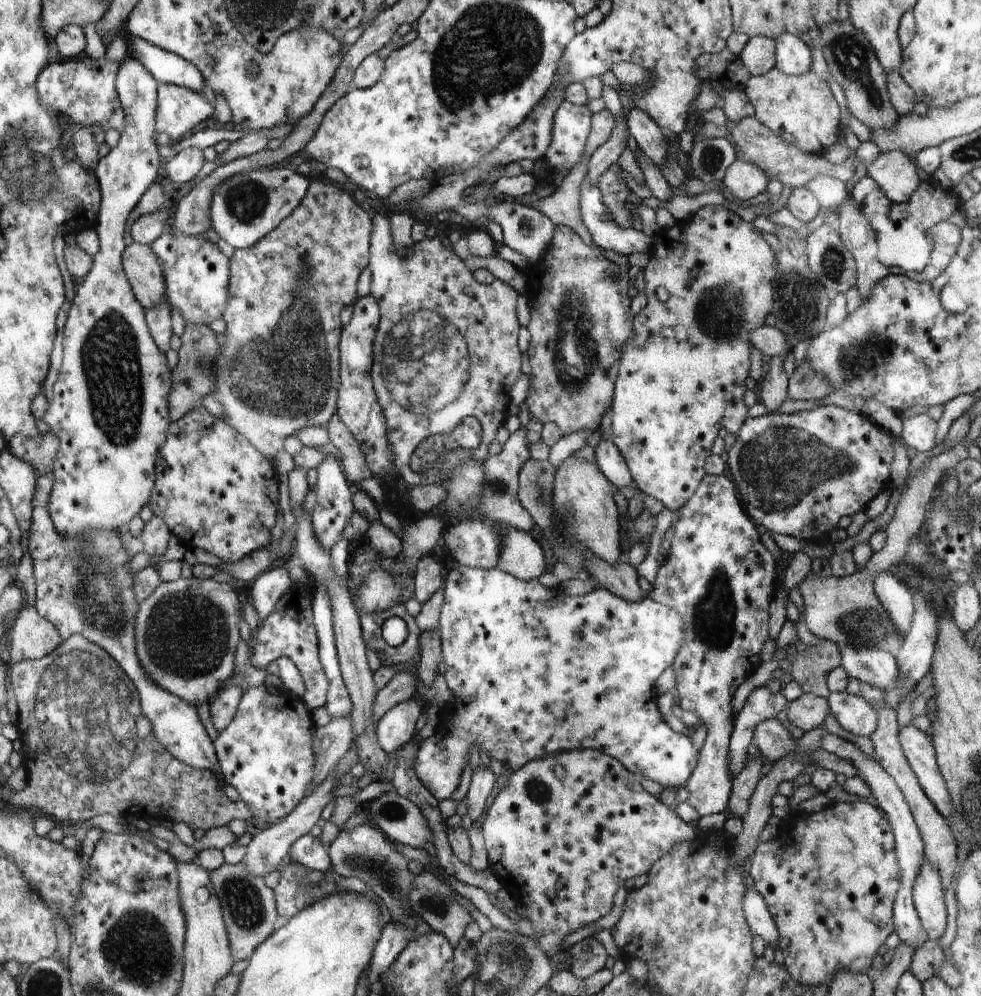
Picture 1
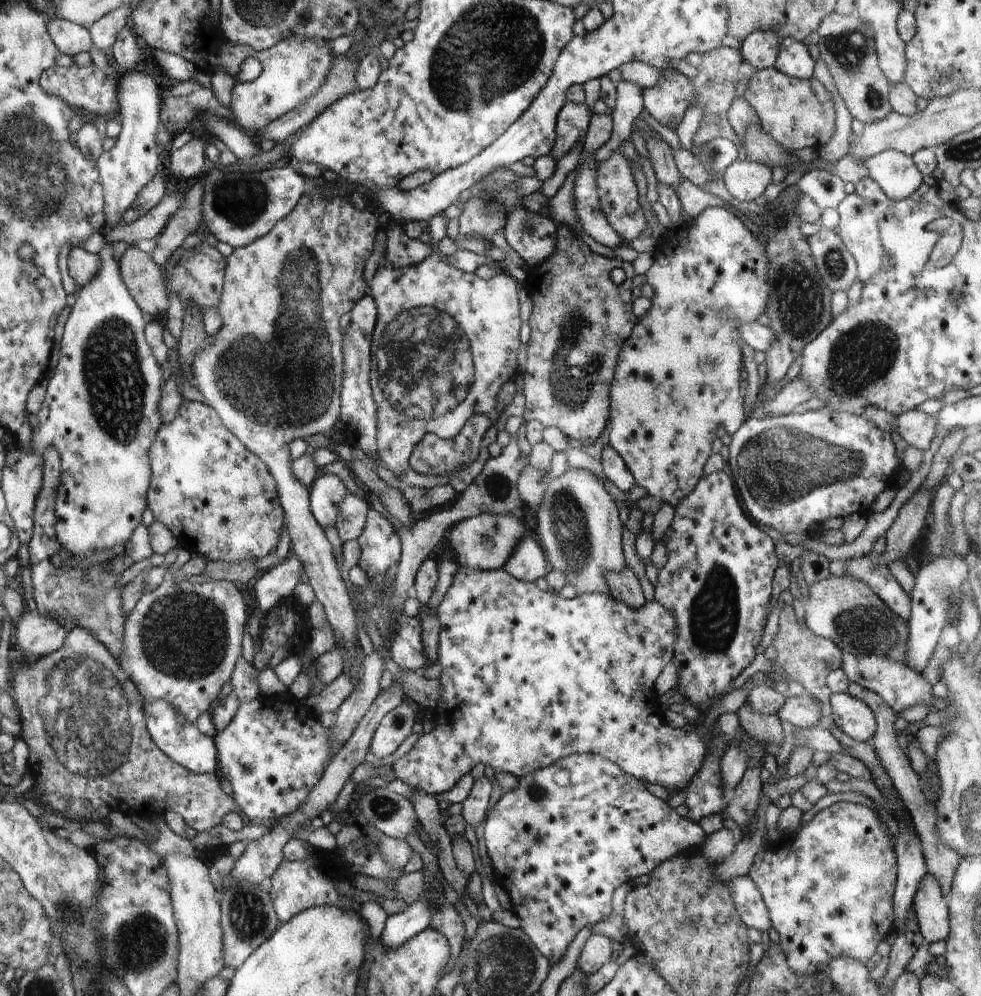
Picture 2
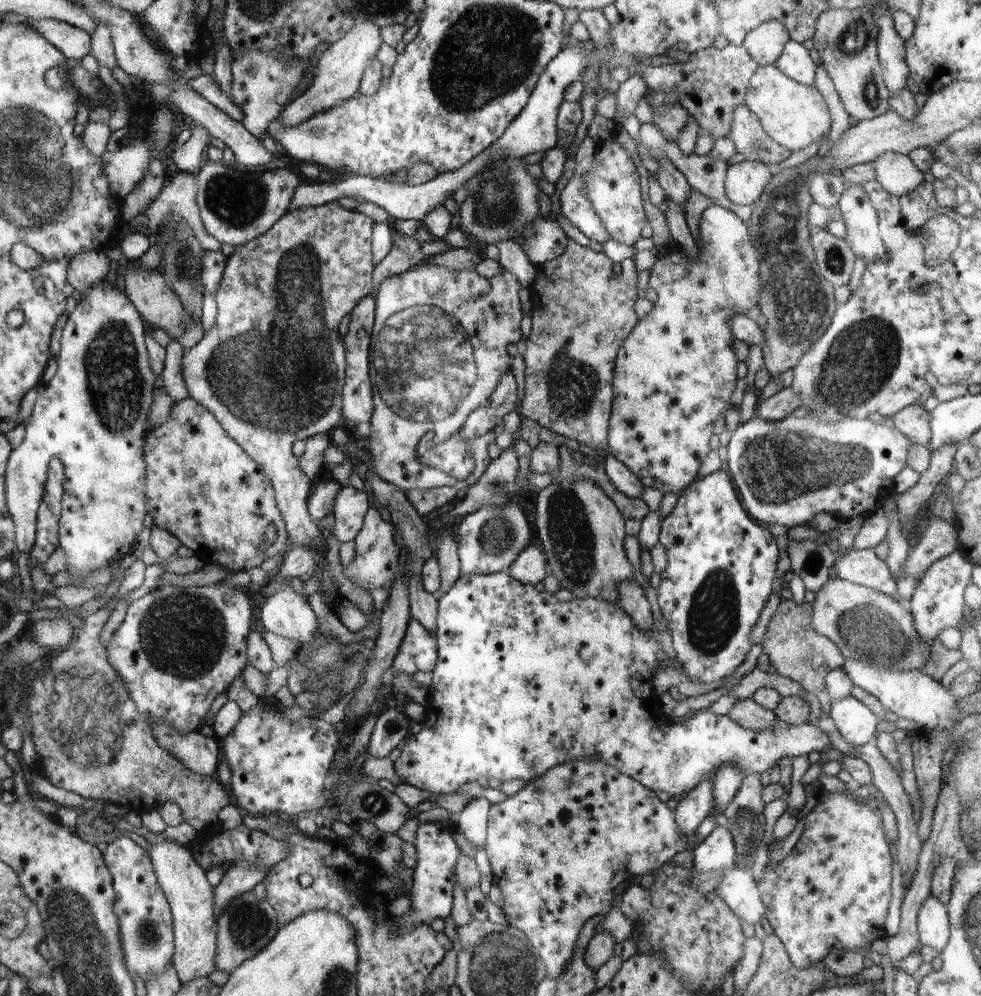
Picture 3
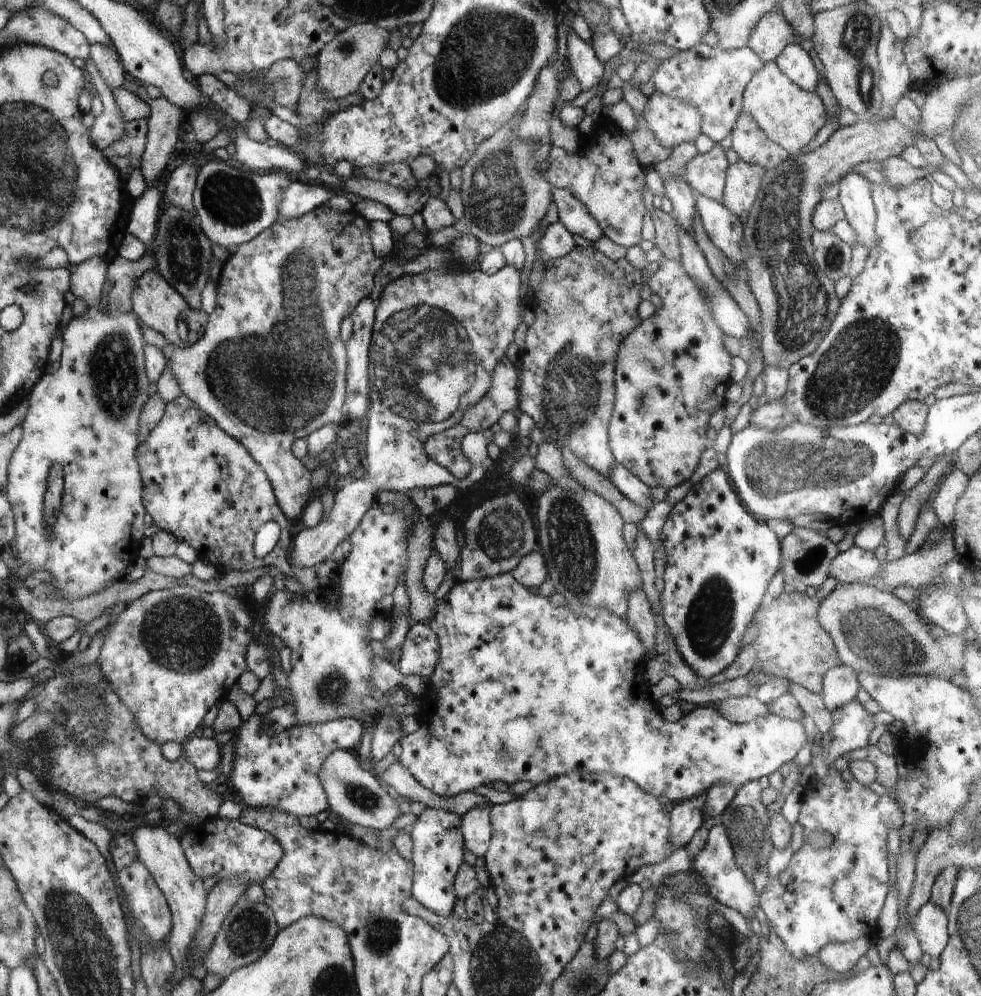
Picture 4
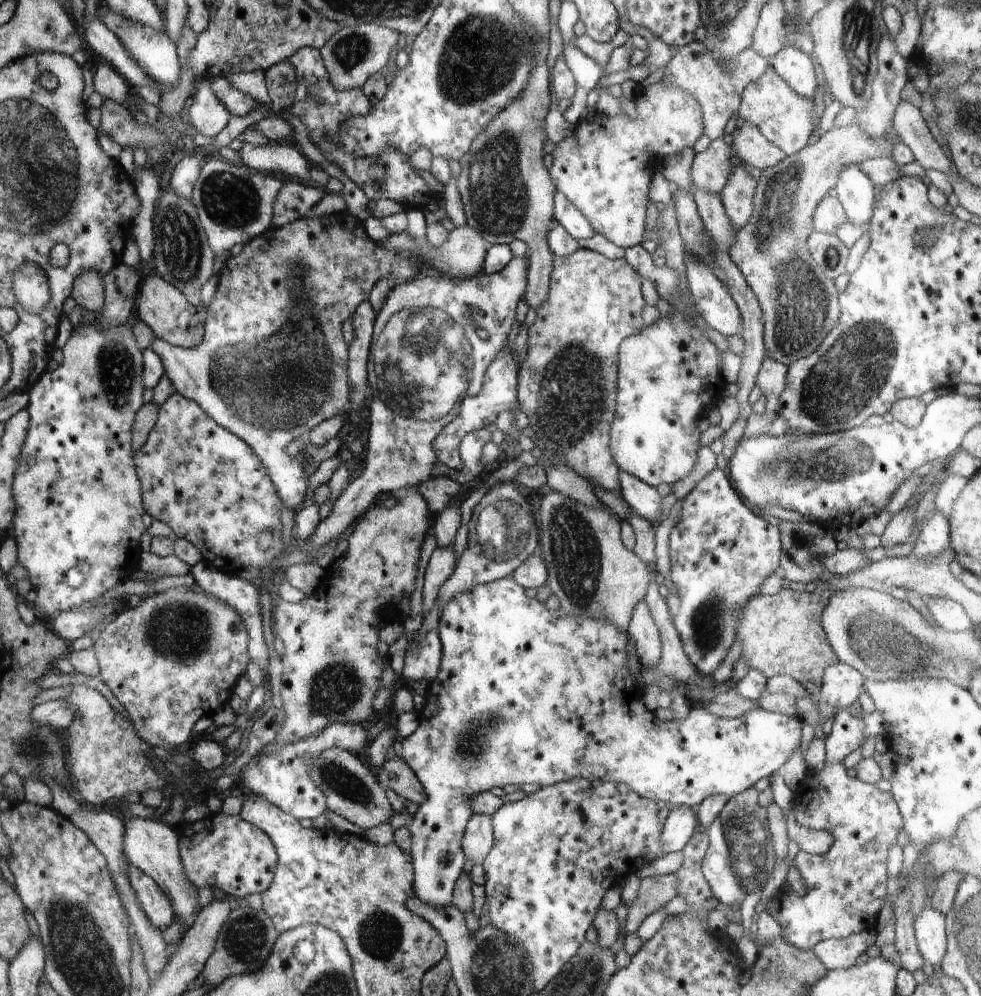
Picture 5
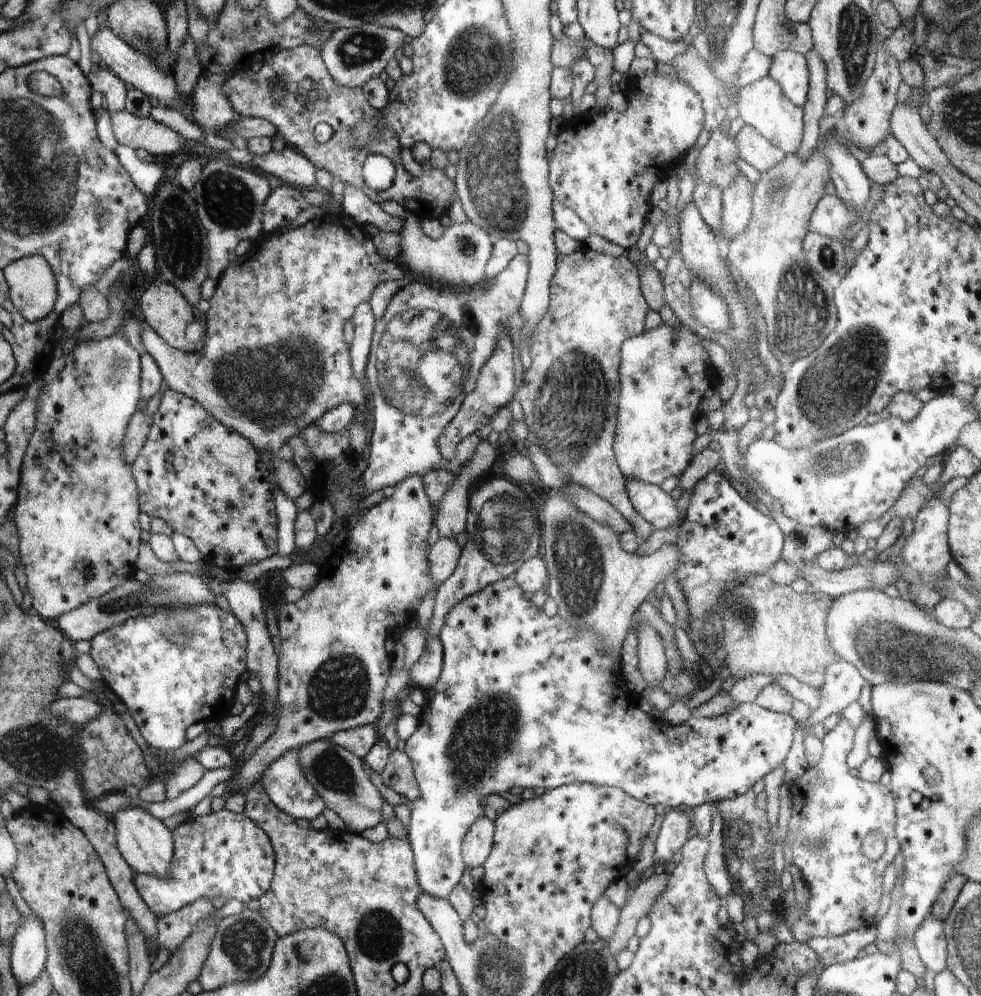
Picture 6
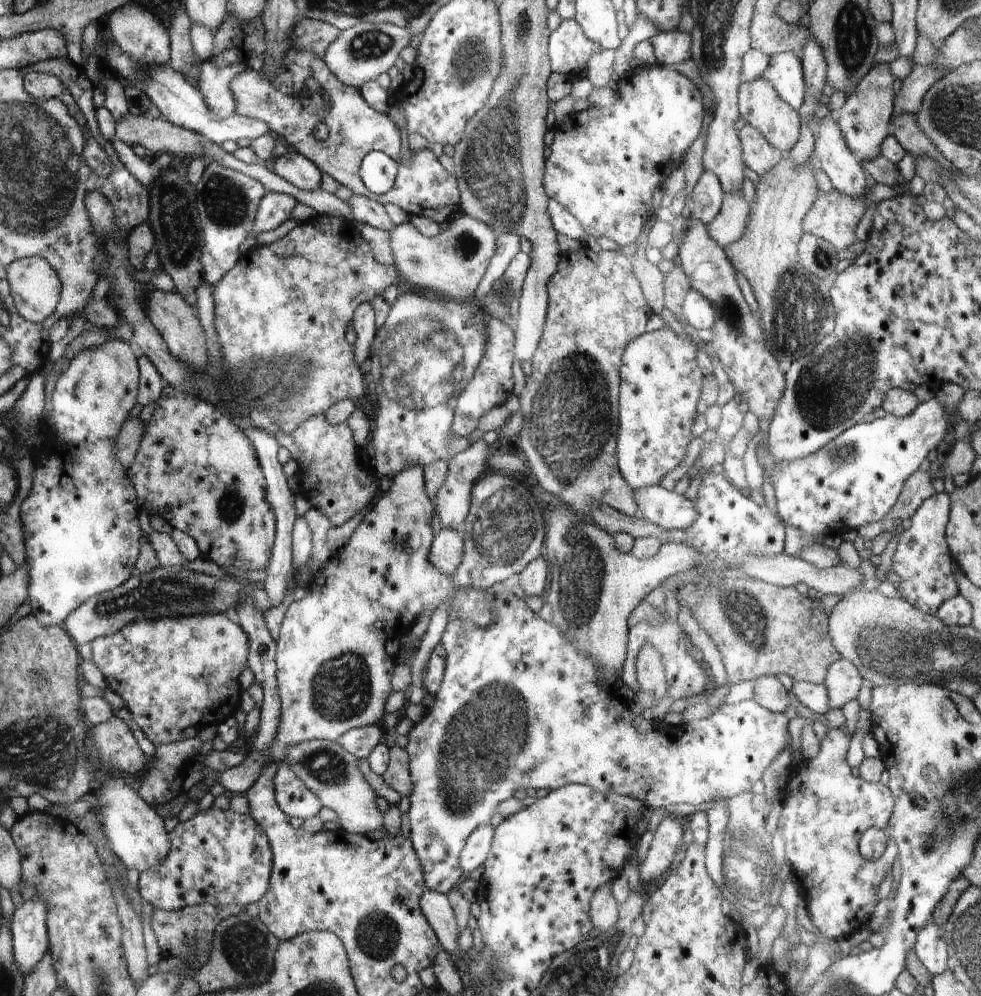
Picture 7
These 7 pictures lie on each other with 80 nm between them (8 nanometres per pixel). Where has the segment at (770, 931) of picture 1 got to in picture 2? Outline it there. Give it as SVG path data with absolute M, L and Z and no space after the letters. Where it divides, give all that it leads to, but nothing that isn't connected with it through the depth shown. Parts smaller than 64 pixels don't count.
M746 875L734 877L730 882L734 906L746 926L761 933L768 932L773 924L767 906L754 881Z

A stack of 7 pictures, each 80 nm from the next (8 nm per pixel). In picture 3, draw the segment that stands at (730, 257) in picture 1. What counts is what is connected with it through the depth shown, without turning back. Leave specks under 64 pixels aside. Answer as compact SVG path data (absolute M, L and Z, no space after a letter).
M716 203L710 205L701 216L699 224L699 235L701 245L695 257L689 257L682 250L681 244L671 242L670 246L662 248L656 255L656 264L651 268L649 287L654 288L657 294L656 302L650 312L640 320L640 328L635 327L636 332L630 332L630 336L624 339L618 351L618 358L615 360L614 378L614 410L611 411L610 434L607 436L608 452L612 453L622 464L625 464L643 484L644 488L656 488L664 495L668 493L681 493L691 482L697 479L701 460L712 452L709 439L712 434L714 422L718 418L724 418L725 430L733 433L736 427L742 424L739 406L732 401L732 394L736 388L736 366L739 357L735 353L733 342L735 336L731 329L731 320L736 315L746 315L747 312L756 306L758 294L760 294L759 260L756 249L749 239L747 224L732 211L725 209Z

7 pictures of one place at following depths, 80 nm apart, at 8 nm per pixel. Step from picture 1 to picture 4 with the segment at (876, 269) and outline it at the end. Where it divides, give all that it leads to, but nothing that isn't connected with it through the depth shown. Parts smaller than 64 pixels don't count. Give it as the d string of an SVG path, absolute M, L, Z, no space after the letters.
M847 173L839 184L838 202L842 205L845 218L858 235L858 242L868 250L879 240L875 233L876 211L871 197L871 182L860 173Z

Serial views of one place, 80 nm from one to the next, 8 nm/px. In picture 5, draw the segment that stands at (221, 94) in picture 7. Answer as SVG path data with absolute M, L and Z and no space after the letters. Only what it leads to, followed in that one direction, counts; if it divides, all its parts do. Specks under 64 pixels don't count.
M203 80L199 85L189 109L189 124L197 134L206 138L216 138L232 116L217 96L214 96L207 80Z

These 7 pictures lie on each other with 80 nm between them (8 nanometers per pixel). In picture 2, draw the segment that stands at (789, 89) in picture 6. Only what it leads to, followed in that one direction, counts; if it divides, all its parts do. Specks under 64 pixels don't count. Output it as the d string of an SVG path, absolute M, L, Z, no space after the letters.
M786 37L780 40L775 68L785 75L804 80L813 76L816 61L810 57L803 41Z

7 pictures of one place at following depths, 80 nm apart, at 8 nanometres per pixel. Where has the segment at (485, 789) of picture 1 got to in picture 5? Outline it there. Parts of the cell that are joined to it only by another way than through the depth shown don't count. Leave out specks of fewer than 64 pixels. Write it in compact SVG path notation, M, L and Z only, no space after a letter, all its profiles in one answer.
M480 813L471 816L463 836L463 851L472 864L482 864L495 845L491 817Z

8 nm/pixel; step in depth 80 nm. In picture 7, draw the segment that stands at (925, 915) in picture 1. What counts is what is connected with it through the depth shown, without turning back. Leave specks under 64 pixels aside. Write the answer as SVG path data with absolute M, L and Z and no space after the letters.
M930 920L918 933L913 951L931 976L942 974L947 969L947 942L943 927Z

